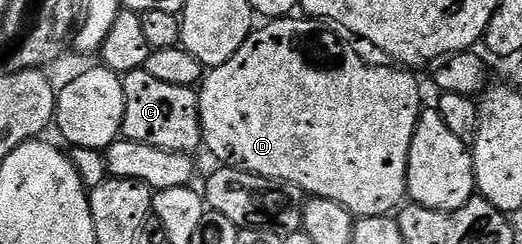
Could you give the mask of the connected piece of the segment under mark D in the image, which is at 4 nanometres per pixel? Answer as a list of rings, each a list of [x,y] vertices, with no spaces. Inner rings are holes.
[[[297,18],[274,19],[261,25],[265,27],[258,26],[249,34],[247,41],[243,41],[243,45],[239,45],[237,52],[227,61],[223,61],[223,65],[204,72],[197,91],[201,141],[204,150],[209,150],[218,159],[216,161],[218,164],[226,167],[238,167],[240,171],[250,175],[259,175],[262,179],[287,183],[302,192],[310,191],[308,193],[310,196],[330,199],[343,205],[354,217],[366,219],[396,212],[402,206],[407,195],[405,182],[407,181],[409,150],[417,128],[417,119],[423,110],[421,87],[417,84],[416,77],[413,76],[416,74],[412,70],[402,69],[397,65],[382,65],[377,71],[365,71],[365,67],[345,67],[345,71],[337,71],[337,75],[317,75],[317,71],[309,71],[309,67],[305,67],[305,63],[301,63],[301,55],[297,55],[297,47],[293,47],[293,35],[301,35],[301,31],[309,31],[309,18]]]

